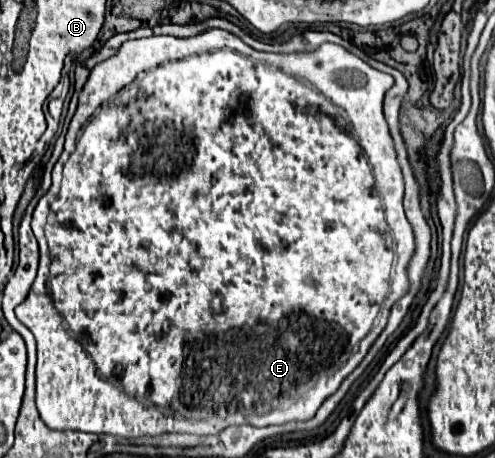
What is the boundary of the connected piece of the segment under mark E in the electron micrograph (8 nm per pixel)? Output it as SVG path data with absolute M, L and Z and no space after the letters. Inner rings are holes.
M208 30L208 32L202 32L202 34L198 34L198 36L196 36L196 38L186 38L186 40L180 40L180 38L174 38L174 36L150 36L150 38L142 38L142 40L130 40L130 42L126 42L126 44L122 44L122 48L120 48L120 50L118 50L118 54L116 54L116 56L112 56L112 58L108 58L108 60L106 60L106 62L100 62L100 64L96 64L96 66L94 66L94 68L92 68L92 72L90 72L90 76L88 76L88 82L86 82L86 86L84 86L84 90L82 90L82 94L80 94L80 100L78 100L78 110L76 110L76 114L74 114L74 118L72 118L72 122L70 122L70 126L68 126L68 132L66 132L66 144L64 144L64 149L63 149L63 152L62 152L62 154L61 154L61 156L60 156L60 157L59 157L59 159L58 159L58 161L57 161L57 163L56 163L56 164L55 164L55 165L54 165L54 168L53 168L53 170L52 170L52 184L51 184L51 187L50 187L50 189L49 189L49 190L48 190L48 192L47 192L47 193L46 193L46 194L45 194L45 195L44 195L44 196L43 196L43 197L42 197L42 198L41 198L41 199L40 199L40 200L39 200L39 202L38 202L38 204L37 204L37 206L36 206L36 208L35 208L35 209L34 209L34 212L33 212L33 216L32 216L32 221L31 221L31 228L32 228L32 231L33 231L33 233L34 233L34 235L35 235L35 237L36 237L36 239L37 239L37 241L38 241L38 245L39 245L39 255L40 255L40 258L39 258L39 266L38 266L38 271L37 271L37 276L36 276L36 280L34 280L34 282L33 282L33 284L32 284L32 288L30 288L30 292L28 292L28 296L26 296L26 300L24 300L24 302L22 302L22 304L18 304L18 306L16 306L16 316L18 316L18 320L20 320L20 322L22 322L22 324L24 324L24 326L26 326L26 328L28 328L28 330L30 330L30 332L32 332L32 334L34 334L34 336L36 336L36 342L38 342L38 364L36 364L36 406L38 406L38 412L40 412L40 416L42 416L42 420L44 420L44 422L46 422L46 426L50 426L50 428L54 428L54 430L80 430L80 432L94 432L94 434L116 434L116 436L124 436L124 438L138 438L138 436L144 436L144 434L150 434L150 436L158 436L158 434L164 434L164 432L188 432L188 434L200 434L200 436L202 436L202 434L218 434L218 432L220 432L220 430L222 430L222 428L226 428L226 426L230 426L230 424L252 424L252 426L270 426L270 424L284 424L284 422L290 422L290 420L306 420L306 418L312 418L312 416L314 416L314 412L317 412L317 410L318 410L318 409L319 409L319 406L321 406L321 404L322 404L322 403L323 403L323 402L324 402L324 400L326 400L326 398L328 398L328 397L329 397L329 396L331 396L331 395L332 395L332 394L334 394L334 392L336 392L336 390L337 390L337 389L338 389L338 386L340 386L340 382L342 382L342 380L344 380L344 378L346 378L346 376L348 376L348 374L350 374L350 372L352 372L352 370L354 370L354 368L356 368L356 366L358 366L358 364L360 364L360 360L362 360L362 358L364 358L364 357L365 357L365 356L366 356L366 352L368 352L368 348L370 348L370 346L372 346L372 342L374 342L374 340L376 340L376 338L378 338L378 334L380 334L380 332L382 332L382 330L384 330L384 326L386 326L386 320L388 320L388 314L390 314L390 308L392 308L392 304L394 304L394 302L396 302L396 300L398 300L398 298L400 298L400 296L402 296L402 294L404 294L404 292L406 292L406 288L408 288L408 276L406 276L406 264L408 264L408 262L410 262L410 256L412 256L412 252L414 252L414 232L412 232L412 228L410 228L410 222L408 222L408 220L406 220L406 216L404 216L404 208L402 208L402 196L404 196L404 184L402 184L402 172L400 172L400 168L398 168L398 162L396 162L396 152L394 152L394 144L392 144L392 140L390 140L390 132L388 132L388 124L386 124L386 120L384 120L384 114L382 114L382 100L384 100L384 94L386 94L386 90L388 90L388 88L390 88L390 86L392 86L392 78L390 78L390 76L388 76L388 74L384 74L384 72L378 72L378 70L374 70L374 68L372 68L372 66L368 66L368 64L366 64L366 62L364 62L364 60L360 60L360 58L358 58L358 56L354 56L354 54L350 54L350 52L346 52L346 50L344 50L344 48L342 48L342 46L336 46L336 44L322 44L322 46L320 46L320 48L318 48L318 50L316 50L316 52L302 52L302 54L268 54L268 52L258 52L258 50L254 50L254 48L252 48L252 47L250 47L250 46L248 46L248 44L246 44L246 42L242 42L242 40L240 40L240 38L238 38L238 36L234 36L234 34L230 34L230 32L224 32L224 30ZM90 116L92 116L92 120L90 120L90 122L88 122L88 126L86 126L86 128L84 128L84 132L82 132L82 136L80 136L80 140L78 140L78 142L76 142L76 136L78 136L78 132L80 132L80 128L82 128L82 126L84 126L84 122L86 122L86 120L88 120L88 118L90 118ZM48 268L50 268L50 292L52 292L52 298L54 298L54 302L52 302L52 298L50 298L50 292L48 292ZM58 312L60 312L60 314L62 314L62 316L64 316L64 320L66 320L66 324L68 324L68 328L70 328L70 334L72 334L72 336L74 336L74 338L72 338L72 336L70 336L70 334L68 334L68 332L66 332L66 328L64 328L64 320L62 320L62 316L60 316L60 314L58 314Z

